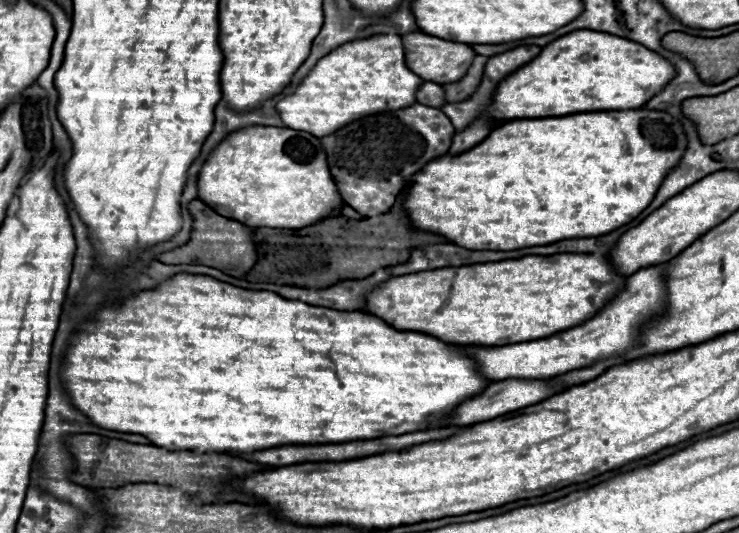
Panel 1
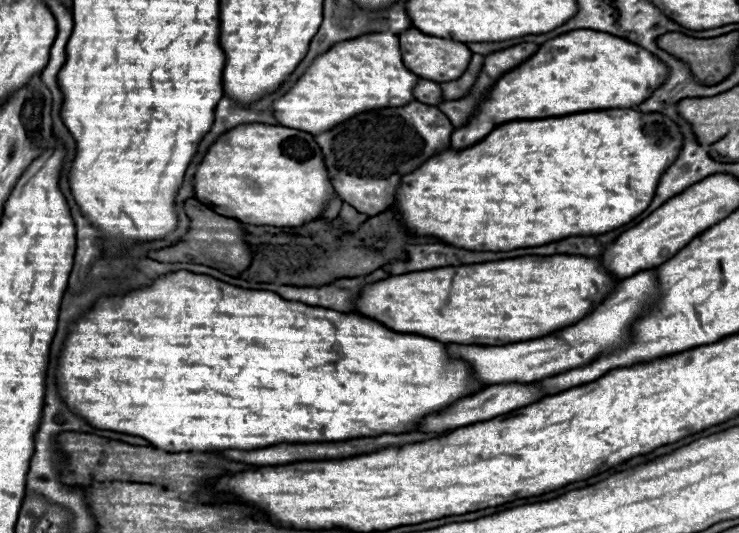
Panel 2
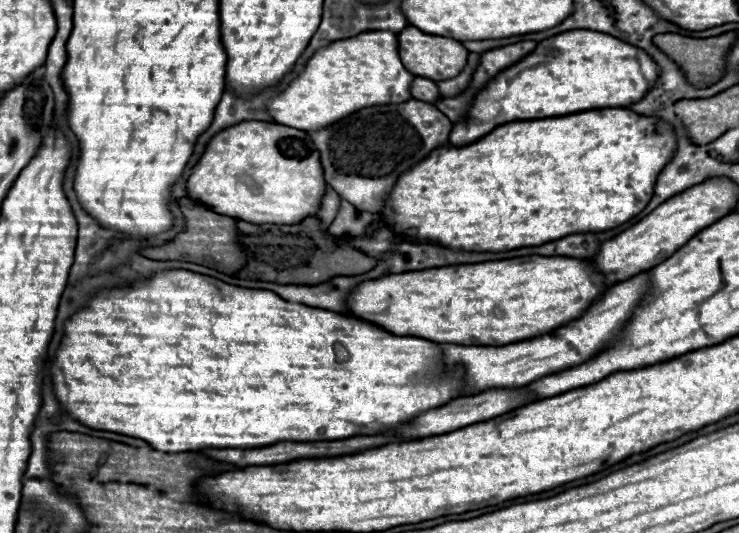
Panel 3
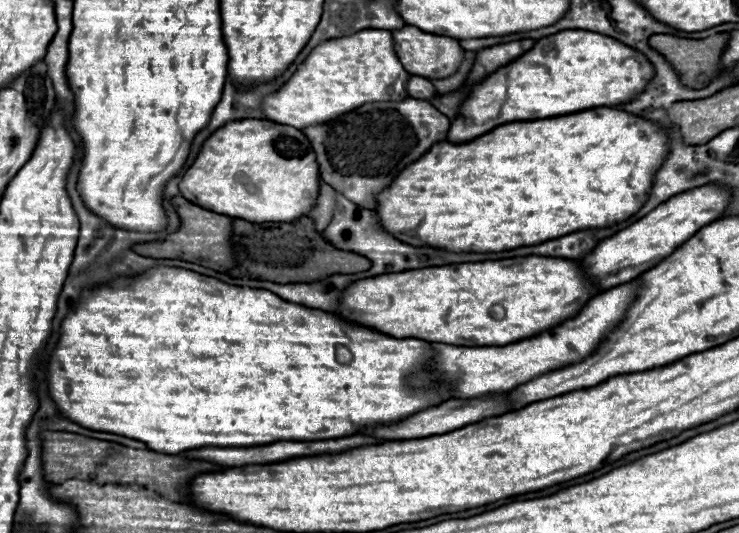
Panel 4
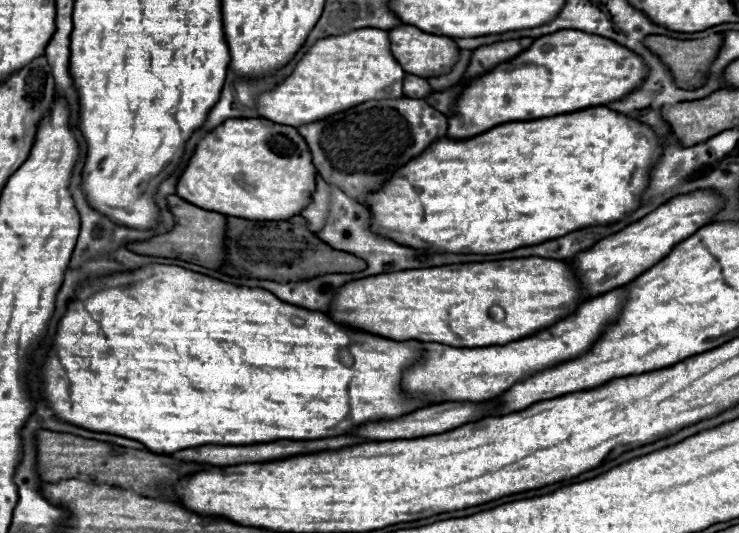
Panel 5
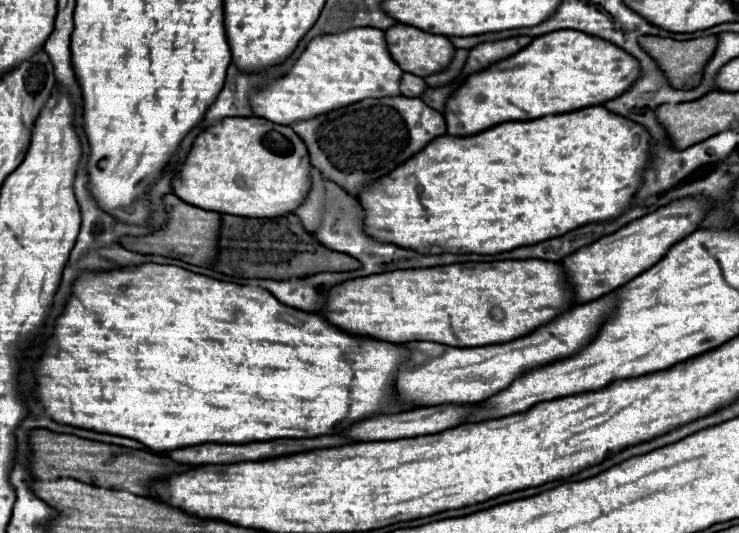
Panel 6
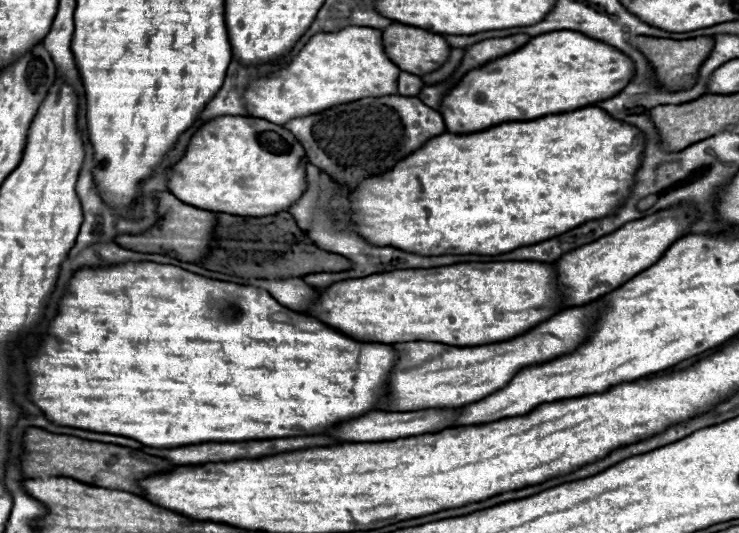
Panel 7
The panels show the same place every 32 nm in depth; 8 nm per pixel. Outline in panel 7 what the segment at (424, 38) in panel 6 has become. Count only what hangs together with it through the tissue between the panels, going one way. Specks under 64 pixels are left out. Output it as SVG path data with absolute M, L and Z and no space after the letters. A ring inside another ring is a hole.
M392 24L382 32L384 52L404 72L424 76L438 70L450 56L450 44L440 34L428 34L414 26Z

